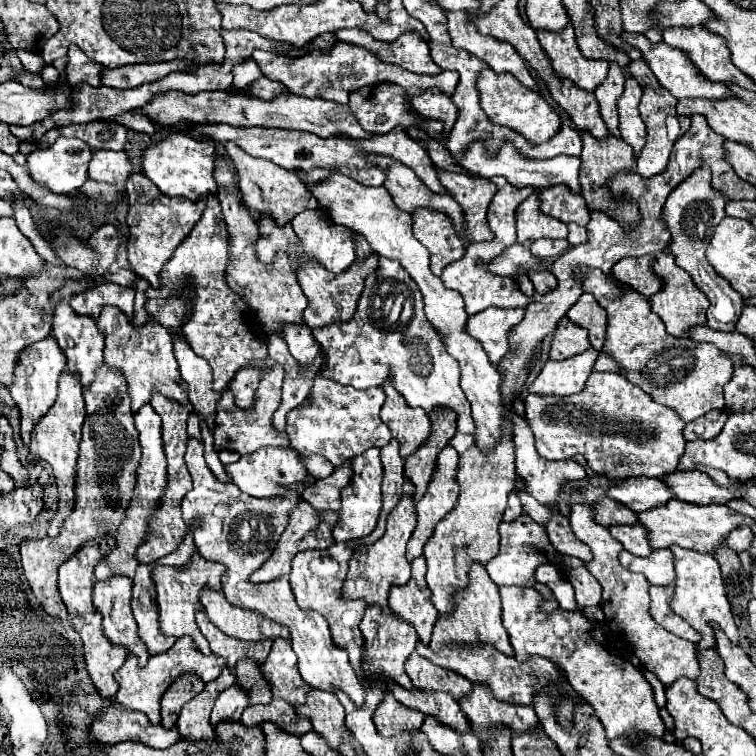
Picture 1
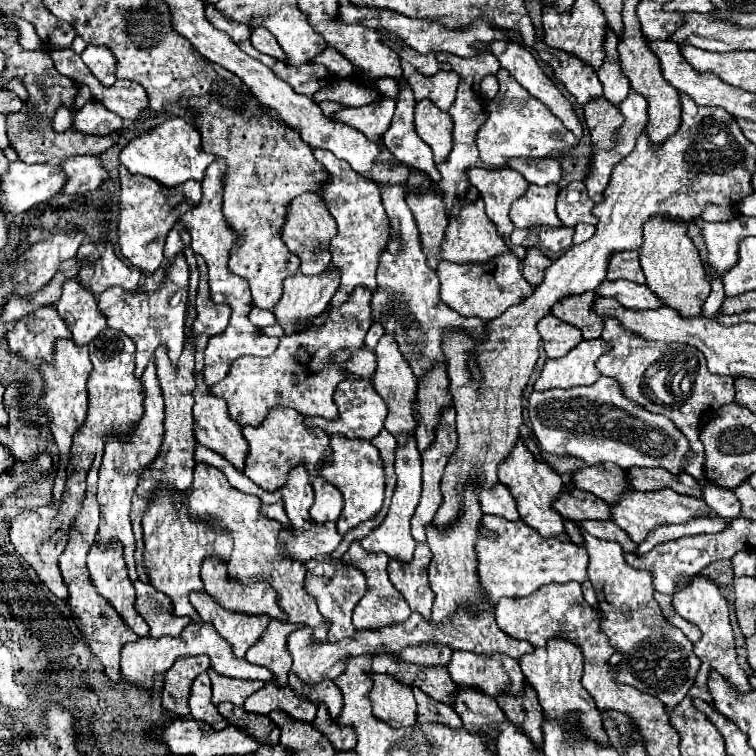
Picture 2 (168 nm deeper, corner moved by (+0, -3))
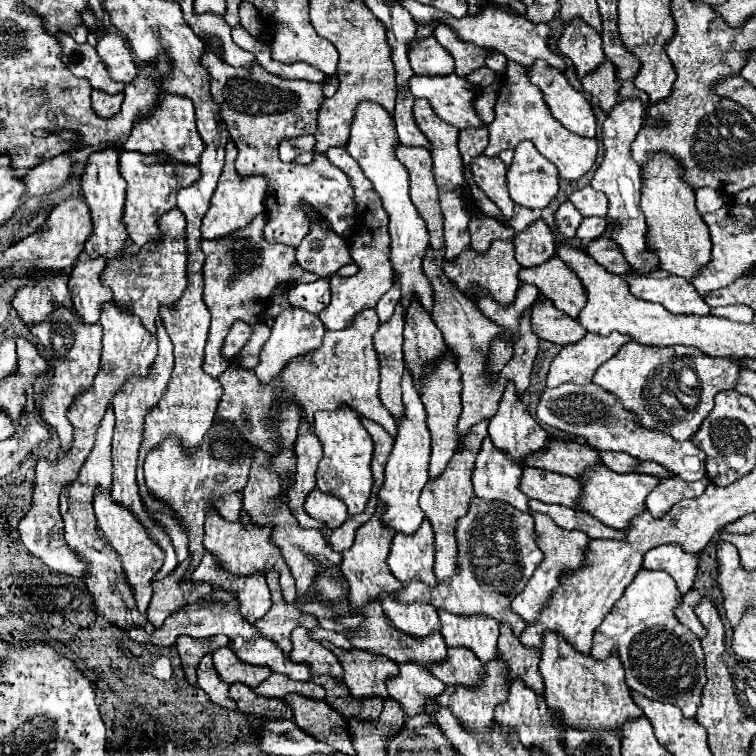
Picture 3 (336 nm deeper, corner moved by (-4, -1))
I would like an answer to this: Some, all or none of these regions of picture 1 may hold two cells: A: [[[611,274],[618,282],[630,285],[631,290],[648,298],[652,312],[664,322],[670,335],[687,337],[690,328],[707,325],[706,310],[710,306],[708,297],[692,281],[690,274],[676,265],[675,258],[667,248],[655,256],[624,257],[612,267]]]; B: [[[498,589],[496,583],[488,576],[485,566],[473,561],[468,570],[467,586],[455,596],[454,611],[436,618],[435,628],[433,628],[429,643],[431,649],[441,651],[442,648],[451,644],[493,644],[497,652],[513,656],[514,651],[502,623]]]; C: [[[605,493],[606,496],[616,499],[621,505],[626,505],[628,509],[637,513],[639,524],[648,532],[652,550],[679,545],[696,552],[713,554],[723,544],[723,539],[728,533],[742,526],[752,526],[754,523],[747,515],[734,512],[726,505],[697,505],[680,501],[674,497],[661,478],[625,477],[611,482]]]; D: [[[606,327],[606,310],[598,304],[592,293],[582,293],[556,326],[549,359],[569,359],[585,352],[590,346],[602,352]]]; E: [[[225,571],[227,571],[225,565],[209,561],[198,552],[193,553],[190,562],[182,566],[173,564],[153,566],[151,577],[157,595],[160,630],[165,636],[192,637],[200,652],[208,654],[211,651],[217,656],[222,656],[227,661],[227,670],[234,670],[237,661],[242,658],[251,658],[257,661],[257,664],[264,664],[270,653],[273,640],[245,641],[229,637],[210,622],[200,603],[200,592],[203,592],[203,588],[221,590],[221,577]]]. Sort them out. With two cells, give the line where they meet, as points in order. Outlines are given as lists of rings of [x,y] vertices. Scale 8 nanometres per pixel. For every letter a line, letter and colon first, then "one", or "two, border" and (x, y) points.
A: two, border (655, 256), (649, 268), (661, 282), (661, 287), (648, 298)
B: one
C: two, border (675, 498), (671, 498), (664, 504), (657, 504), (654, 507), (637, 513)
D: two, border (565, 316), (586, 330), (587, 338), (591, 345)
E: two, border (202, 608), (194, 614), (194, 618), (199, 631), (208, 641), (210, 650)

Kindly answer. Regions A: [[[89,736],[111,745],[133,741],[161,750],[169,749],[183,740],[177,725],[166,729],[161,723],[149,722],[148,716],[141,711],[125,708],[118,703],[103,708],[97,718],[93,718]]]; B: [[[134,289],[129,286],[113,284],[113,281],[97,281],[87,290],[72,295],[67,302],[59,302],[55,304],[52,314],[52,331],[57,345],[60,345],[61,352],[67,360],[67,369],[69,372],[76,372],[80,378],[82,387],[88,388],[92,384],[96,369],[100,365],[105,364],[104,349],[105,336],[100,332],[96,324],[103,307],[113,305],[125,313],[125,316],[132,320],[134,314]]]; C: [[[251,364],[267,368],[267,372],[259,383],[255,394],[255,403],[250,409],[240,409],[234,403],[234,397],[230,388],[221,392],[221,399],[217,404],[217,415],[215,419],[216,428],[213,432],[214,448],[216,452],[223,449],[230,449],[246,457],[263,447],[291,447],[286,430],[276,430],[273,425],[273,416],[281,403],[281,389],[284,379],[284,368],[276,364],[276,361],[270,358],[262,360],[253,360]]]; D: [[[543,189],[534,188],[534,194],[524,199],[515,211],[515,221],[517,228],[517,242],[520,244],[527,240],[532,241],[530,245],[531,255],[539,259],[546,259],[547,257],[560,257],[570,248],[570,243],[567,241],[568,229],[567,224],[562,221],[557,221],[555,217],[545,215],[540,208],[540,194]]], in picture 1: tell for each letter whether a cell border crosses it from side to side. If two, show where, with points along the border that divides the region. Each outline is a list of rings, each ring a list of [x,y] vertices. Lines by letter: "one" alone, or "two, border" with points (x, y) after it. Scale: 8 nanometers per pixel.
A: one
B: two, border (68, 301), (77, 313), (91, 316), (95, 320)
C: one
D: two, border (566, 239), (542, 237), (532, 241)

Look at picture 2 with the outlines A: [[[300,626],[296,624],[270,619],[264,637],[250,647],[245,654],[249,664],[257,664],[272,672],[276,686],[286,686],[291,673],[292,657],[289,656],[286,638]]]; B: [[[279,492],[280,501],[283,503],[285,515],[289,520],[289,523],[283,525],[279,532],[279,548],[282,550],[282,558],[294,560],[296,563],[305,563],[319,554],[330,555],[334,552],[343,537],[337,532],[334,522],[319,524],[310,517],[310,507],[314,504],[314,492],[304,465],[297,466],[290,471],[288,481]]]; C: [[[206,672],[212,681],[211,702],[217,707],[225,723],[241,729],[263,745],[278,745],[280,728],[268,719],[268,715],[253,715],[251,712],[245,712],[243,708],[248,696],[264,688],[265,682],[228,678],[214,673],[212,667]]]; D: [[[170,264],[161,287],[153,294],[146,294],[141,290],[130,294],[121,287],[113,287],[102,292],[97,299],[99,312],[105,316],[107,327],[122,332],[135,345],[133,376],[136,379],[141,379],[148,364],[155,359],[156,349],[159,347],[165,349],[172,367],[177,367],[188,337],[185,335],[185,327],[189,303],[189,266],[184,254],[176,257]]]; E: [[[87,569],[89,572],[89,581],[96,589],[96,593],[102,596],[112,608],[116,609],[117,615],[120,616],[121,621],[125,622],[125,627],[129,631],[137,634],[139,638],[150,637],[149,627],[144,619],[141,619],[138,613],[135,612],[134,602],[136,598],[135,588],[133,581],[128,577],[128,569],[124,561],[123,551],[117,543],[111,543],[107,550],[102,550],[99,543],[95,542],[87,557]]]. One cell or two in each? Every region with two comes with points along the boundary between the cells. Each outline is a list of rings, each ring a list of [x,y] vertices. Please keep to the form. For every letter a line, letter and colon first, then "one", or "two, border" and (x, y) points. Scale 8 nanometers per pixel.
A: one
B: one
C: two, border (216, 706), (220, 703), (228, 702), (242, 707)
D: one
E: one

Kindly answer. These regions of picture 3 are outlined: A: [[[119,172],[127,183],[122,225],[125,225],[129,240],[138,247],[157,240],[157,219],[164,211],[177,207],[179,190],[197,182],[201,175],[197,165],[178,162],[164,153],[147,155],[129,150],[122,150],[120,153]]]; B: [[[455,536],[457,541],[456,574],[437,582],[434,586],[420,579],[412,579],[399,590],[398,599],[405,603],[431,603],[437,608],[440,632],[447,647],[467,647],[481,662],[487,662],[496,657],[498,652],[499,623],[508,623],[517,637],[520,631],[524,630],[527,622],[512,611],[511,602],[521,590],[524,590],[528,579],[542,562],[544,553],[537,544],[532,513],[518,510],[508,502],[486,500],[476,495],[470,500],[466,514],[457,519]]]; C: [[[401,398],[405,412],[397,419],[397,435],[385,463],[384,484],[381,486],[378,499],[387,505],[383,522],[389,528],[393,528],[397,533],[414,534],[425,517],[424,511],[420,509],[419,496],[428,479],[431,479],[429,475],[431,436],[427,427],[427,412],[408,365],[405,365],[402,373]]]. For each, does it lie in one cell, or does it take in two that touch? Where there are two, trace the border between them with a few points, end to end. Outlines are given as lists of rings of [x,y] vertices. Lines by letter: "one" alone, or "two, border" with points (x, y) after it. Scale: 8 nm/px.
A: one
B: two, border (437, 609), (447, 609), (453, 613), (464, 615), (483, 613), (490, 615), (498, 623)
C: one

